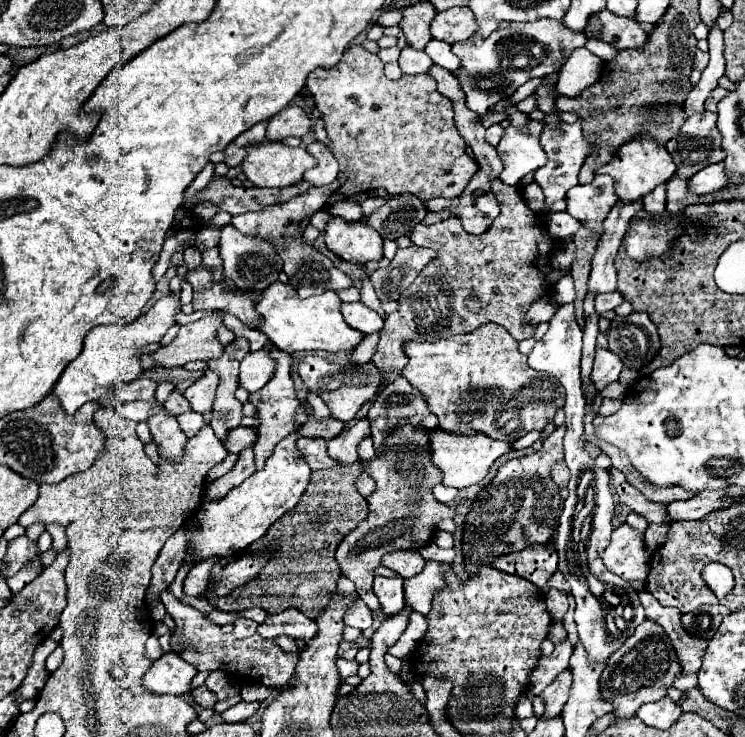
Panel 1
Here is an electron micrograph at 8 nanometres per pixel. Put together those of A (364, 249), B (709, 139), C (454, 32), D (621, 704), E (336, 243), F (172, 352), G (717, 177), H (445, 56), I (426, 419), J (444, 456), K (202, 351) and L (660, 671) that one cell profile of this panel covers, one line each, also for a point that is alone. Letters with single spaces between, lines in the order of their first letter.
A E
B
C
D L
F K
G
H
I
J

